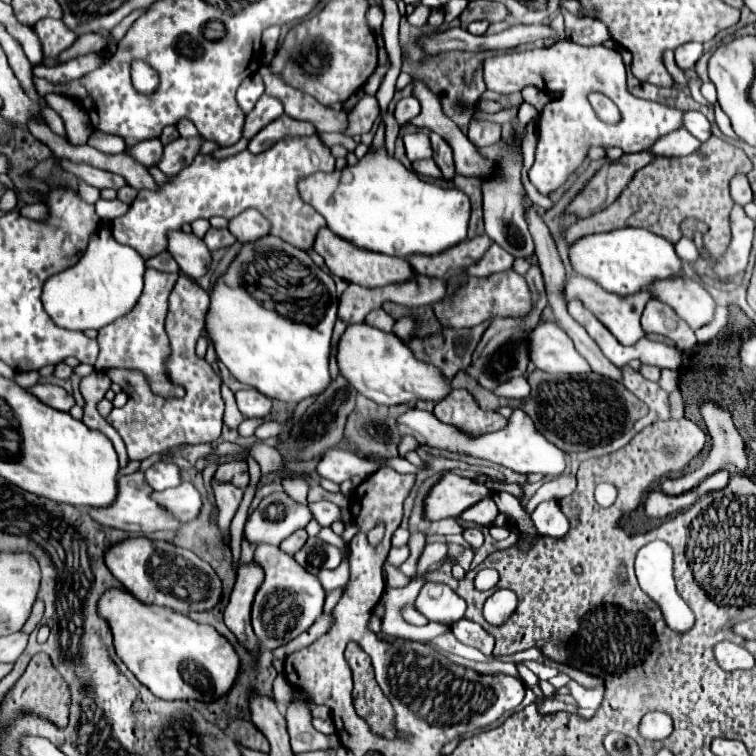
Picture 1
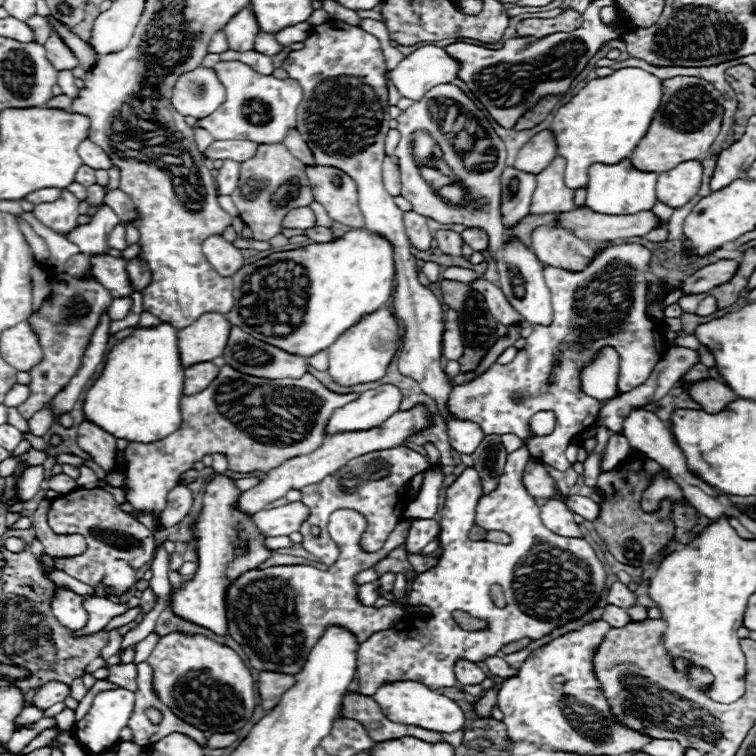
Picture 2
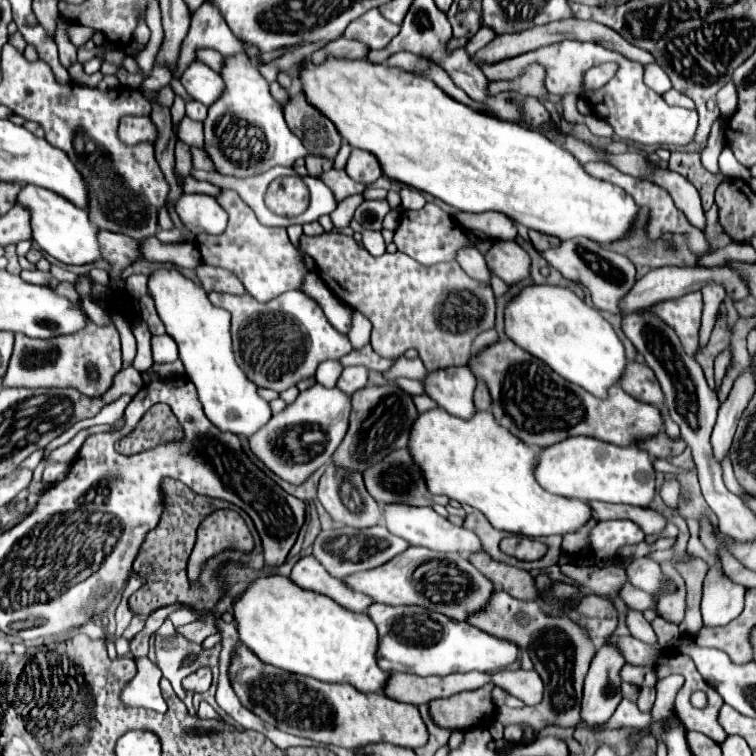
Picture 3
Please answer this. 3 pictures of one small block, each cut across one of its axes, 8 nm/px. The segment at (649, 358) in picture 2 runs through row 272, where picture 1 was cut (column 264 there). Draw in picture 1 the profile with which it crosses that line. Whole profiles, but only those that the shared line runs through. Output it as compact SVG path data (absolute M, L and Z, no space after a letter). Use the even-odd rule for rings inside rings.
M258 544L254 552L254 562L264 570L264 582L260 584L254 604L252 604L252 628L260 640L260 646L266 650L274 650L304 630L308 630L314 620L322 614L324 600L314 600L314 592L324 592L318 576L304 570L294 556L282 552L270 544Z

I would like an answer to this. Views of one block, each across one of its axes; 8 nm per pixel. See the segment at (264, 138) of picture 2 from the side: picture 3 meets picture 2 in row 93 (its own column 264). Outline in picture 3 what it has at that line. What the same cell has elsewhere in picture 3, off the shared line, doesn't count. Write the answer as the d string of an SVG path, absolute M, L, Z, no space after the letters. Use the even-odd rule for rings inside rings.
M222 190L222 194L216 200L228 212L228 228L220 236L212 234L198 236L196 246L200 250L202 262L232 270L244 284L246 292L252 294L258 302L268 302L288 290L298 290L308 270L302 262L300 252L288 240L286 230L262 226L252 208L244 204L234 190Z

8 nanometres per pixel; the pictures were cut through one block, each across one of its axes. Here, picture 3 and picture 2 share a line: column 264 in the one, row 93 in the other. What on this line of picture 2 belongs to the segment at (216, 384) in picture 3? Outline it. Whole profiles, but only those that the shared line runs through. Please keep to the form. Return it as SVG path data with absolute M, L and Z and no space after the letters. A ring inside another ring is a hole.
M422 46L406 56L388 76L402 96L420 100L428 88L456 80L458 72L460 62L452 58L444 48Z

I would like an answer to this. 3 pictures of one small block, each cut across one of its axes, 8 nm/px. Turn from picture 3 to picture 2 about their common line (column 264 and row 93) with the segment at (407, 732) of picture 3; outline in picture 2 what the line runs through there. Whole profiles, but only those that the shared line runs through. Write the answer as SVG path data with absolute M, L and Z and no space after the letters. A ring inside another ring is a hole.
M674 76L662 82L664 96L662 104L640 144L632 152L632 166L642 172L666 172L686 160L702 160L712 142L716 140L722 116L724 96L704 78Z

